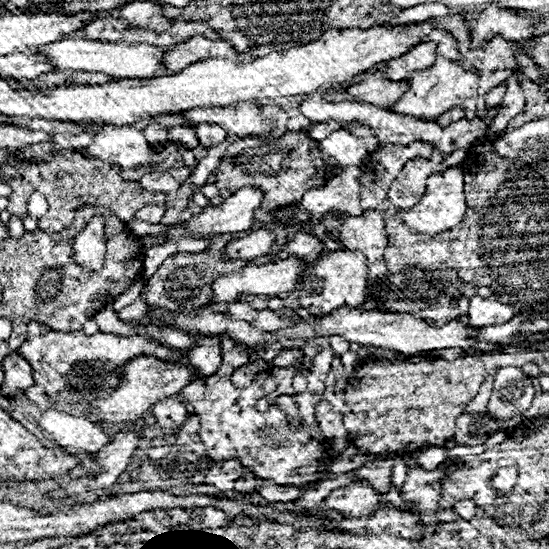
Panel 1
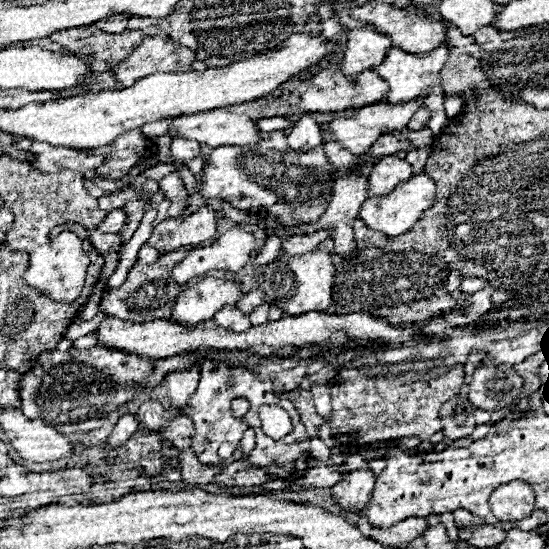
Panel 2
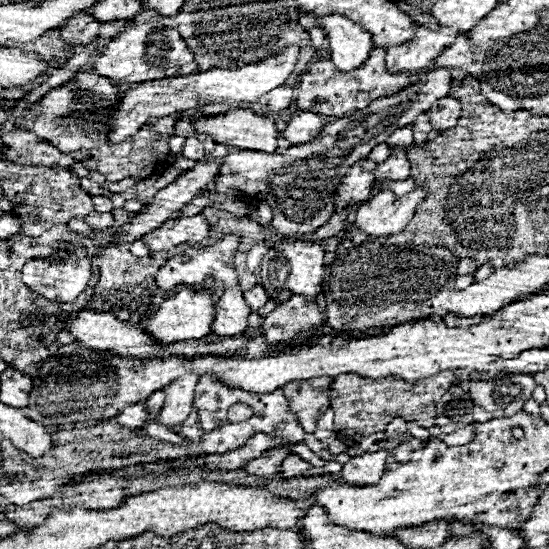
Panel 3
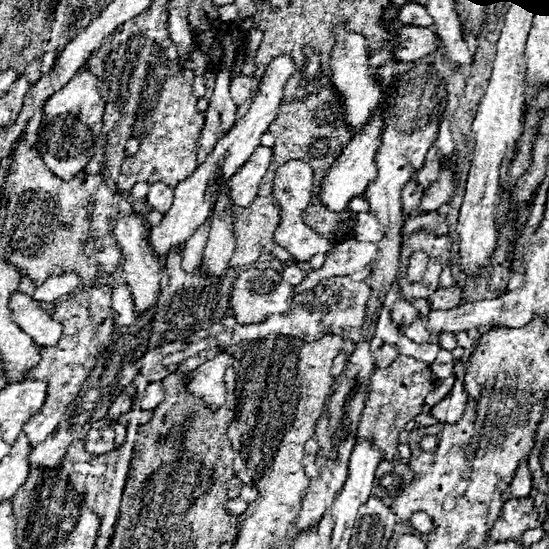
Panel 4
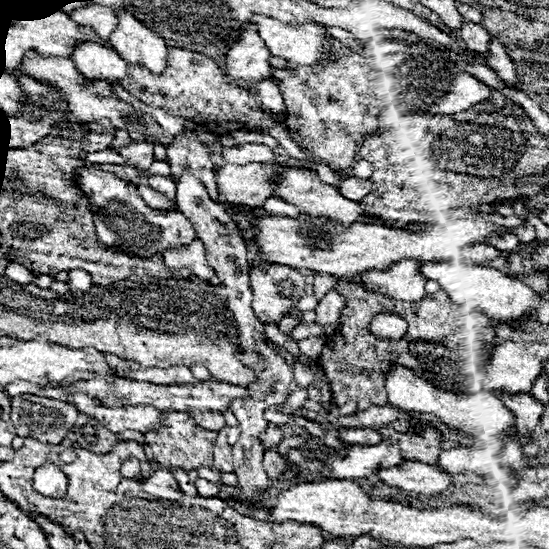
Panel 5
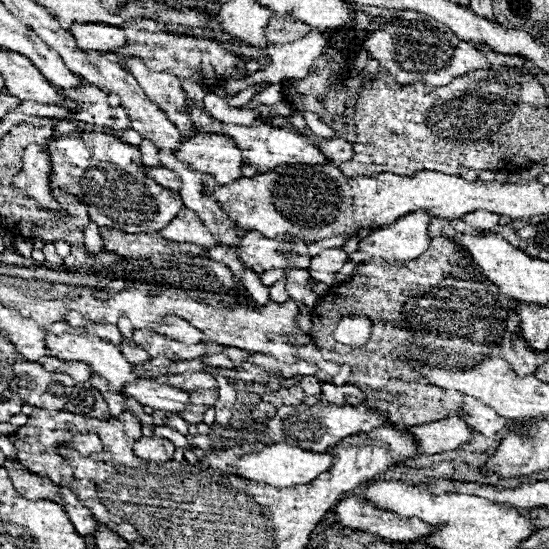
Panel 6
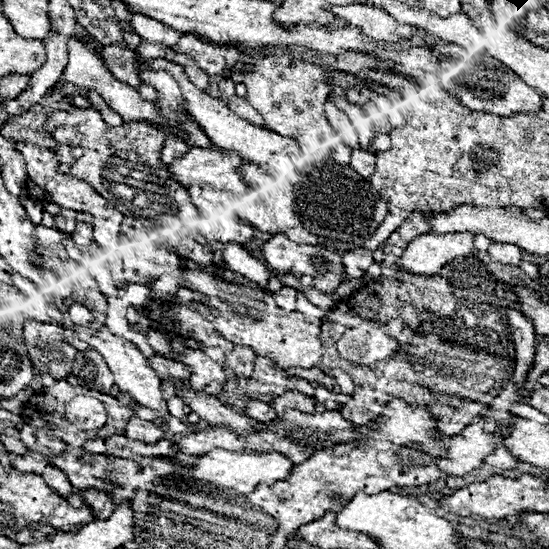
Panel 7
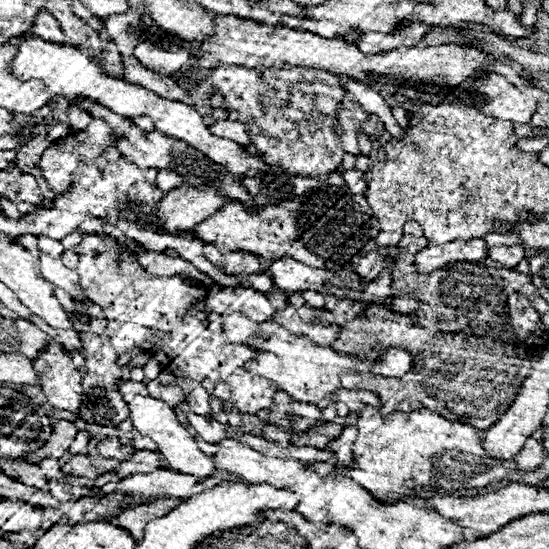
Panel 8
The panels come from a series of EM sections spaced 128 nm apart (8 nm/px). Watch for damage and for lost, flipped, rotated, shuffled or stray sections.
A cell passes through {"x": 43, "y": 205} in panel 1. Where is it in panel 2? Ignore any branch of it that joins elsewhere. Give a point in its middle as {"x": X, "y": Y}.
{"x": 4, "y": 219}

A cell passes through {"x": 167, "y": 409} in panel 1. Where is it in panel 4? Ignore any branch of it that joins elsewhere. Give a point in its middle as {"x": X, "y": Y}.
{"x": 411, "y": 197}

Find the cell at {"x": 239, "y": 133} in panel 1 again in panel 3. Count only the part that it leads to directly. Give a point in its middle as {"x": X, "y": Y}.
{"x": 242, "y": 129}

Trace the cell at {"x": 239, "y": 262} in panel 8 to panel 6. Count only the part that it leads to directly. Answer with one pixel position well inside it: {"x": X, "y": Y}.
{"x": 187, "y": 228}

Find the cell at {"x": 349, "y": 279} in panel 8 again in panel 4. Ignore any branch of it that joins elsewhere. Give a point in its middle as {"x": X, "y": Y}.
{"x": 259, "y": 291}

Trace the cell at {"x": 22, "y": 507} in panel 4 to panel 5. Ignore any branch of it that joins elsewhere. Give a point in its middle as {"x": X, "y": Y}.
{"x": 46, "y": 108}

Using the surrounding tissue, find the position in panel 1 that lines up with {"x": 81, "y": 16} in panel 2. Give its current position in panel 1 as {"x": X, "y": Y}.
{"x": 120, "y": 1}

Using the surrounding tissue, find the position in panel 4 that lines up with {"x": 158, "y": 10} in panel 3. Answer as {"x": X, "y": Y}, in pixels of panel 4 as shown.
{"x": 27, "y": 142}

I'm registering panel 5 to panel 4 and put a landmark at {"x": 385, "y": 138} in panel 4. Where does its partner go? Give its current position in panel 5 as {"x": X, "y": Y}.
{"x": 435, "y": 409}

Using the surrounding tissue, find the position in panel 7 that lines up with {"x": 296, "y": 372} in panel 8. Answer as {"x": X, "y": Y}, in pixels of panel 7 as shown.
{"x": 285, "y": 349}

